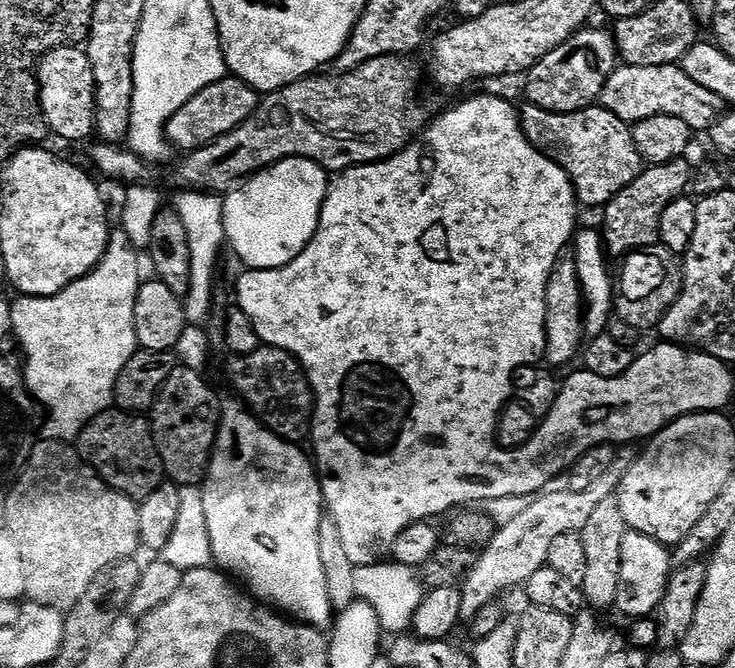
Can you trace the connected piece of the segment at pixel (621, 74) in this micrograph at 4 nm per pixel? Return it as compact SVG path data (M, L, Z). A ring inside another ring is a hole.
M643 62L633 68L617 71L612 84L616 86L615 107L629 121L639 122L646 118L654 118L658 114L670 114L675 116L683 113L687 104L712 104L716 96L708 88L699 88L692 81L690 73L680 64L653 64Z

